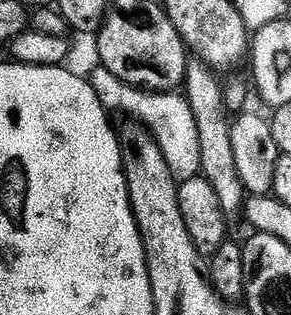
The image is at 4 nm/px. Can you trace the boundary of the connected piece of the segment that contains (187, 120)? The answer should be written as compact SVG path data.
M101 67L89 74L90 86L102 100L107 110L119 109L130 117L135 117L137 124L145 128L153 137L164 155L164 163L172 171L175 181L181 183L199 176L202 171L200 159L200 131L196 131L196 119L192 115L192 107L186 102L185 96L178 91L155 93L148 89L137 89L135 85L124 83L112 75L112 71Z

